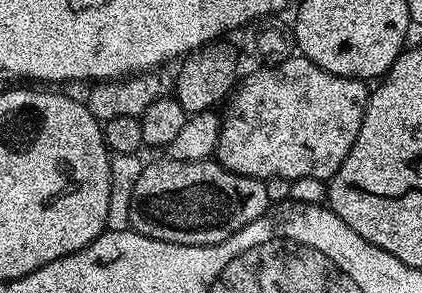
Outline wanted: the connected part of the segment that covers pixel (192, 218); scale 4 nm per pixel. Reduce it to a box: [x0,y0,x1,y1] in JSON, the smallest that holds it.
[129,158,270,246]

